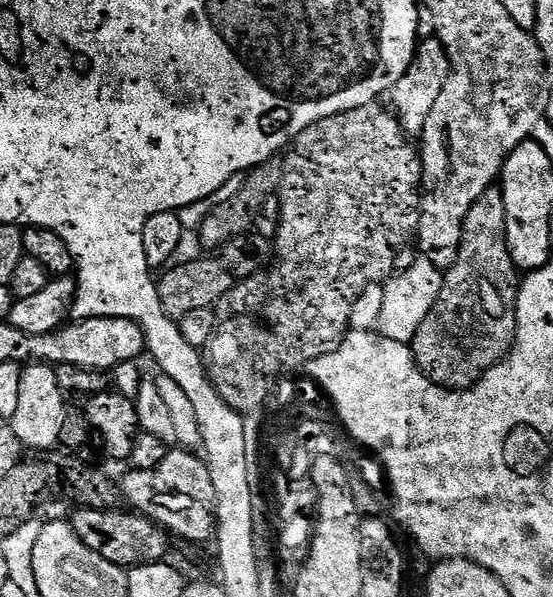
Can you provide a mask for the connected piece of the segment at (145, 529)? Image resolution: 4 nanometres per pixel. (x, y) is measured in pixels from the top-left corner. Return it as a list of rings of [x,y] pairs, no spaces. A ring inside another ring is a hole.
[[[78,508],[71,524],[81,541],[107,559],[111,563],[130,569],[136,565],[149,565],[151,562],[164,560],[171,542],[168,532],[160,525],[154,524],[148,517],[135,511],[119,511],[120,509],[103,510]]]

